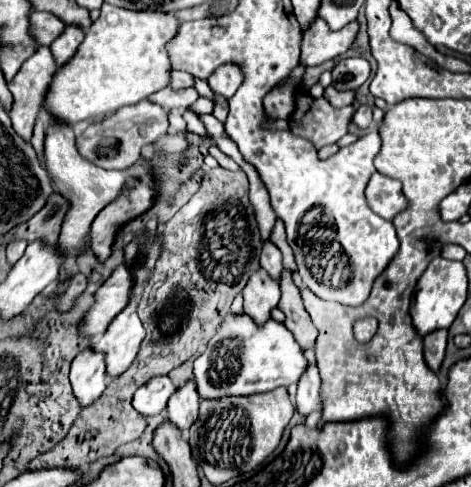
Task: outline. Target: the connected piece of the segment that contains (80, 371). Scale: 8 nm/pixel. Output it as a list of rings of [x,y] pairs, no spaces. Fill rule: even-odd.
[[[87,346],[79,356],[75,356],[69,378],[73,384],[73,394],[81,406],[97,400],[107,384],[103,352],[95,352],[95,348]]]

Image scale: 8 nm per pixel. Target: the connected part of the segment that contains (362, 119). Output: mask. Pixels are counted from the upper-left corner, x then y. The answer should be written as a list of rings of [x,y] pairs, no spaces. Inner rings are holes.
[[[361,106],[361,108],[355,112],[353,122],[355,122],[361,130],[369,128],[369,126],[371,126],[371,108],[369,108],[369,106]]]

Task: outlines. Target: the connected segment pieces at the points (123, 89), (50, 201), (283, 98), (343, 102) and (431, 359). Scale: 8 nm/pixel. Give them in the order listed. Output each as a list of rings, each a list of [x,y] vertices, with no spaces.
[[[105,2],[101,16],[85,32],[85,40],[75,56],[55,72],[43,100],[43,110],[55,112],[59,120],[67,120],[67,124],[73,126],[81,120],[109,116],[165,88],[171,72],[165,44],[175,36],[177,24],[179,20],[173,14],[151,10],[133,12]]]
[[[51,192],[47,198],[47,204],[25,224],[21,224],[15,231],[18,239],[25,239],[27,242],[35,238],[45,238],[55,242],[59,238],[59,228],[65,220],[65,212],[69,212],[69,202],[59,192]]]
[[[297,66],[291,72],[291,76],[289,76],[289,80],[287,80],[285,86],[273,88],[263,98],[263,108],[265,108],[265,112],[267,112],[269,118],[283,118],[283,120],[289,118],[289,114],[293,110],[293,90],[295,90],[295,84],[301,80],[303,72],[305,72],[305,68]]]
[[[327,86],[323,98],[325,98],[331,106],[335,106],[335,108],[343,108],[343,106],[351,106],[351,104],[353,104],[355,92],[351,92],[351,90],[349,90],[349,92],[339,92],[339,90],[335,90],[333,86]]]
[[[439,328],[439,332],[429,332],[425,338],[423,338],[423,344],[425,344],[425,362],[427,366],[437,372],[441,362],[443,362],[443,356],[445,356],[445,346],[447,346],[447,330],[445,328]]]

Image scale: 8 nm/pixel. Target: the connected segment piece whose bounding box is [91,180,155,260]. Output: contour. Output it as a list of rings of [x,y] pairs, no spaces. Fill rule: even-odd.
[[[135,180],[135,186],[131,190],[125,190],[115,202],[107,204],[97,214],[91,226],[91,246],[99,260],[105,260],[109,256],[117,228],[127,220],[133,220],[145,210],[149,210],[153,198],[155,198],[153,186]]]

